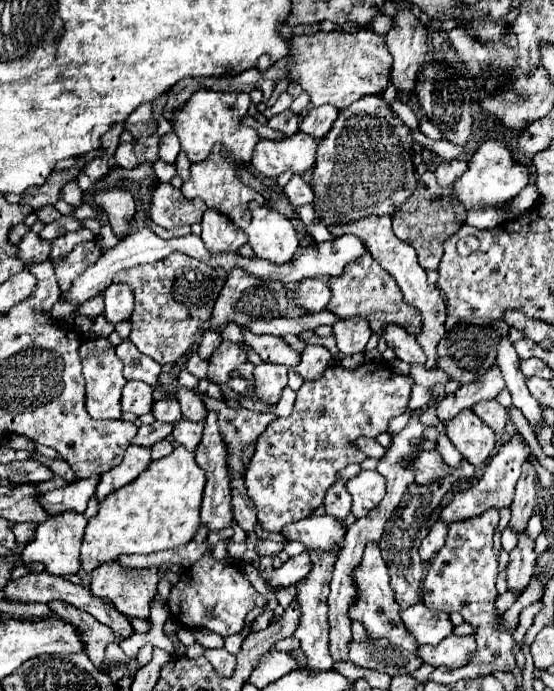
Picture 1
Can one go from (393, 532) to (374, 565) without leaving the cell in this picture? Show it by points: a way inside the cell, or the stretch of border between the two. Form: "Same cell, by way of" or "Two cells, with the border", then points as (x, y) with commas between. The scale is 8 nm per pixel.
Two cells, with the border (379, 543), (382, 558), (386, 561), (390, 573), (392, 590), (394, 590), (395, 592), (396, 600), (398, 601), (398, 604), (400, 605), (401, 609)

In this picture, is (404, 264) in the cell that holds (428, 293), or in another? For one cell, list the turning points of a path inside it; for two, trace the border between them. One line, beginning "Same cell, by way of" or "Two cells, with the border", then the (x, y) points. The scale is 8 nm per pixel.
Same cell, by way of (416, 282)

